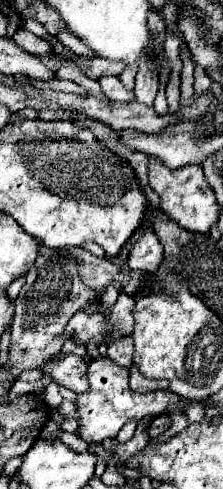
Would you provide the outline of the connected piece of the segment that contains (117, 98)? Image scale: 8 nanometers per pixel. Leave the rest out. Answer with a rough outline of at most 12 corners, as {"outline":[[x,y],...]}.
{"outline":[[103,76],[99,84],[111,102],[131,102],[133,92],[125,90],[117,76]]}

